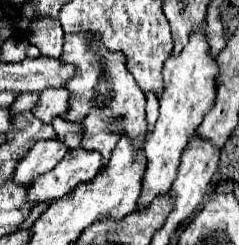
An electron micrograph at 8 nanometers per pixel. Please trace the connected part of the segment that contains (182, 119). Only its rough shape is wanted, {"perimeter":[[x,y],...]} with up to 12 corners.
{"perimeter":[[205,30],[163,66],[137,210],[167,194],[215,102]]}

